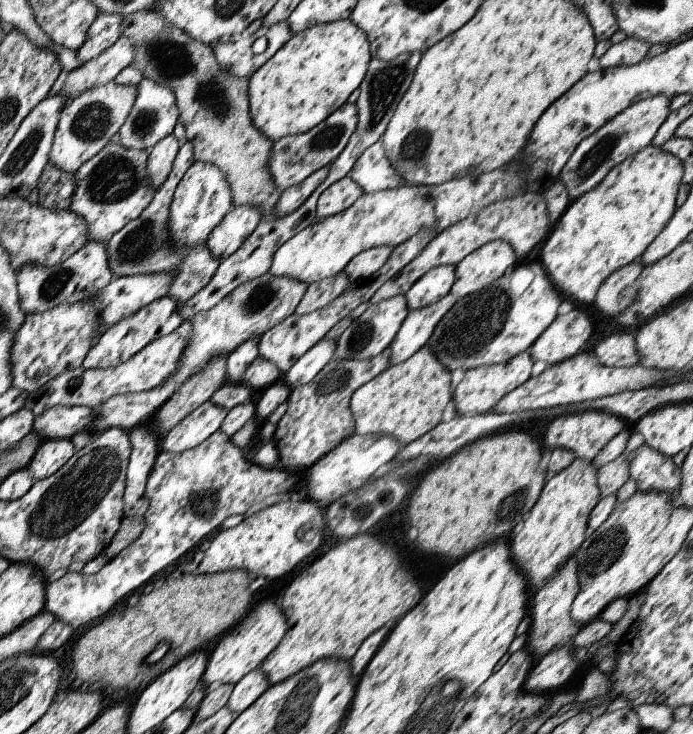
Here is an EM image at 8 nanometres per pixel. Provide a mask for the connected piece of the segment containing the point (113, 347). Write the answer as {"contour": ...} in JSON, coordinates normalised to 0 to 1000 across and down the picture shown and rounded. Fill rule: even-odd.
{"contour":[[[238,403],[206,417],[196,428],[172,436],[144,455],[139,469],[131,471],[130,480],[120,490],[118,499],[123,503],[157,503],[180,495],[221,463],[251,452],[263,441],[266,436],[255,425],[257,417],[254,409]]]}

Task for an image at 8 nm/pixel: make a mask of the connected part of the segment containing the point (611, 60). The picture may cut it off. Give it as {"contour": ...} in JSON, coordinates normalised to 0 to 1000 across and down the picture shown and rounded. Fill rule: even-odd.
{"contour":[[[903,50],[898,57],[885,60],[866,79],[869,94],[921,87],[941,61],[919,52]]]}

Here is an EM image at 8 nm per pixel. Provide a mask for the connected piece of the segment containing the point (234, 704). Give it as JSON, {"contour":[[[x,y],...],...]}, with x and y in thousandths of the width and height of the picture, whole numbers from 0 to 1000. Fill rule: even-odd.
{"contour":[[[372,907],[338,933],[326,960],[335,970],[345,974],[367,959],[390,933],[382,916]]]}

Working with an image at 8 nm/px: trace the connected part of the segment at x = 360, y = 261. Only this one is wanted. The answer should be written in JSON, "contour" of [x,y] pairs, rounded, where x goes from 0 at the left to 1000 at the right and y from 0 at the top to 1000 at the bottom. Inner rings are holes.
{"contour":[[[543,337],[515,346],[498,364],[499,376],[511,386],[521,387],[534,375],[545,371],[560,350],[567,345],[569,337]]]}

